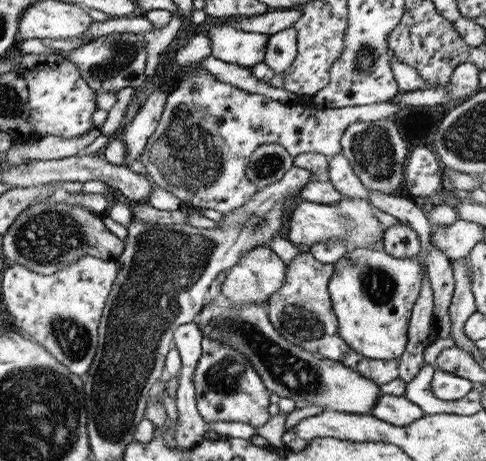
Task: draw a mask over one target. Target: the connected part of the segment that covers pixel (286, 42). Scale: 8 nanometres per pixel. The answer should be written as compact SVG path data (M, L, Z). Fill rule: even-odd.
M292 27L269 35L263 62L274 72L285 72L296 55L296 35Z

